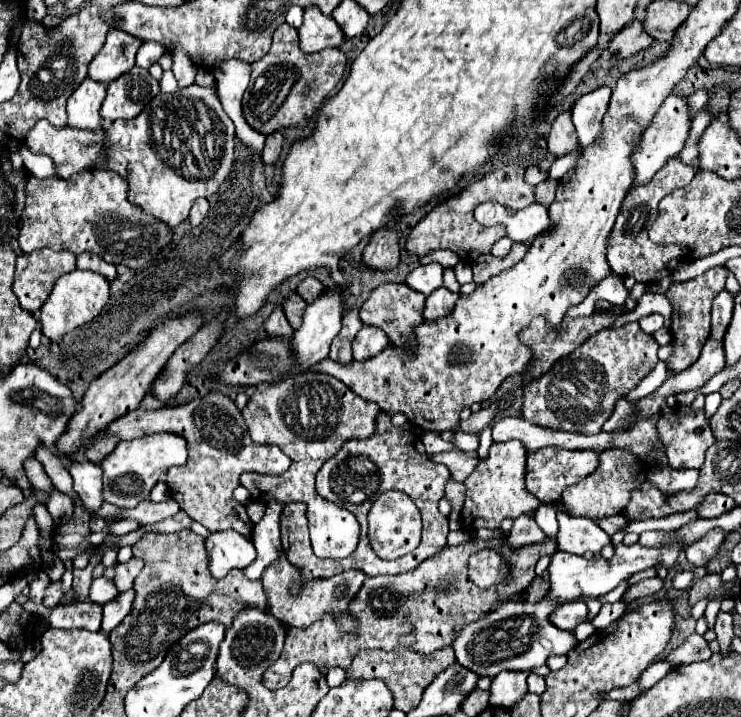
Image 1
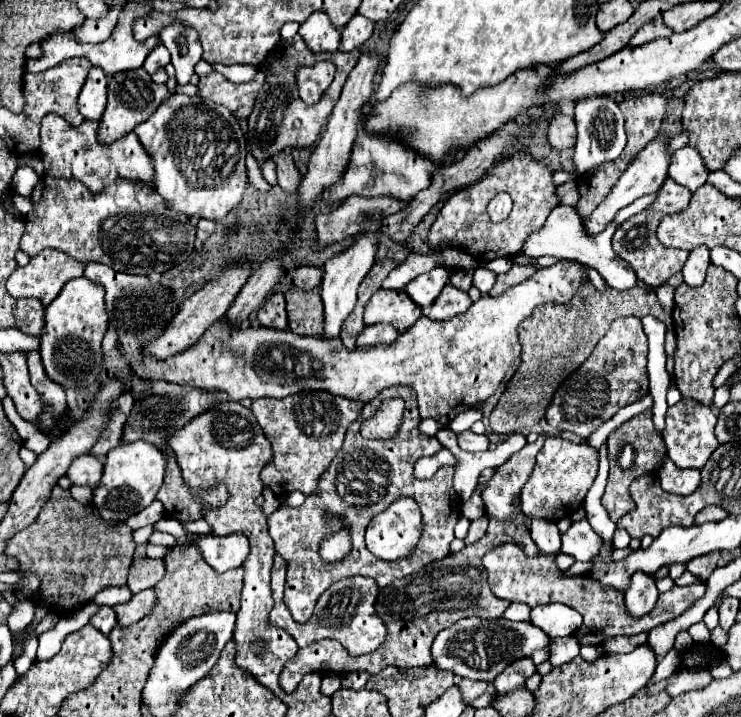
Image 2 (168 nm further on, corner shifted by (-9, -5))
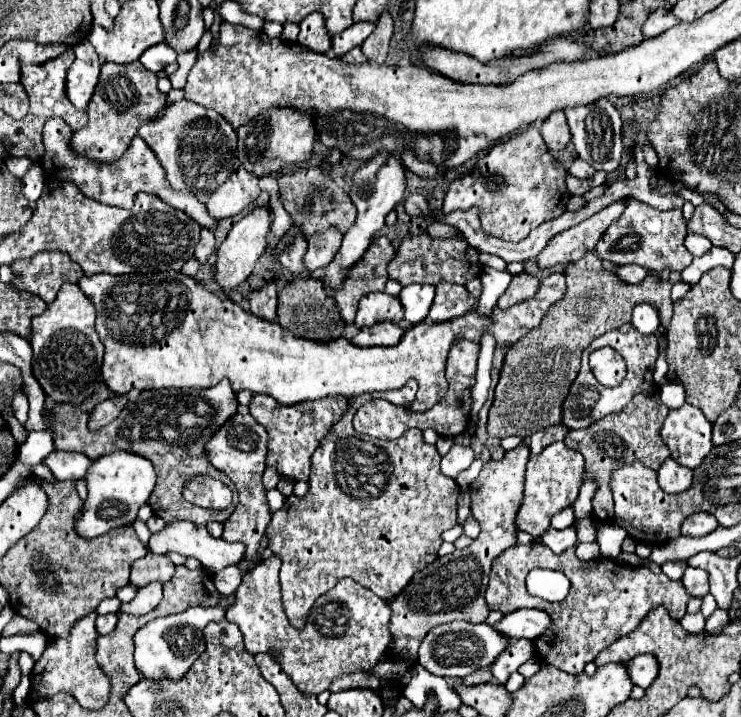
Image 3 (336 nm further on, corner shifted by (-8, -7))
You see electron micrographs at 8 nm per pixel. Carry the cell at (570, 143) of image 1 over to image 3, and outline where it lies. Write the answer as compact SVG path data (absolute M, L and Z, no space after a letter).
M555 111L551 113L545 123L541 125L541 135L549 147L549 151L561 151L565 149L565 145L571 139L569 127L567 127L567 119L563 111Z

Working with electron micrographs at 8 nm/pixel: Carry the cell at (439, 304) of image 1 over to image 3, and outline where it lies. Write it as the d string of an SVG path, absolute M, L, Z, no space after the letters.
M439 283L429 317L433 319L433 323L451 321L451 319L461 317L467 311L471 311L473 305L475 305L475 299L471 297L471 293L463 285Z

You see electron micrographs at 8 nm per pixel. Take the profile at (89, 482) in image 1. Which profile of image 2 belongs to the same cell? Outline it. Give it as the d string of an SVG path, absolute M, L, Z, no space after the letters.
M92 455L76 457L76 461L72 461L72 465L68 467L66 475L74 485L96 487L96 483L102 477L102 463Z

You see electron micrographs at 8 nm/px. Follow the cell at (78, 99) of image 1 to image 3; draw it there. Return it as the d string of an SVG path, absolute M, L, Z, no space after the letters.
M87 39L79 41L73 49L75 49L75 63L67 71L67 97L77 109L87 111L87 105L99 81L101 61L99 55L95 55L91 43L87 43Z

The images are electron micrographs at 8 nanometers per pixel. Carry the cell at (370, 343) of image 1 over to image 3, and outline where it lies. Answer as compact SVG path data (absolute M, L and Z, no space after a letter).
M375 323L371 327L363 327L351 341L359 347L367 347L367 345L393 345L401 339L403 329L395 323Z

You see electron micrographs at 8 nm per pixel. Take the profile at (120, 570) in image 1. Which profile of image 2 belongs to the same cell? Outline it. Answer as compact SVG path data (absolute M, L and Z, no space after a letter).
M134 559L130 565L130 575L128 575L128 587L132 593L138 593L142 589L154 587L162 577L164 577L166 565L160 559Z

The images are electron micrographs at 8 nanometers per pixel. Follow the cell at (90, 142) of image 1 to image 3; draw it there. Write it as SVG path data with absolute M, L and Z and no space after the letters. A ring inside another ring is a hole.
M51 117L45 127L43 127L43 145L45 145L45 155L41 159L41 167L45 171L47 177L55 177L55 179L63 179L63 181L73 181L83 195L99 201L99 203L107 203L107 205L117 205L117 207L133 207L133 197L139 191L157 195L163 203L185 211L187 215L191 215L191 219L195 219L201 227L207 229L215 229L217 221L209 219L207 209L203 207L203 203L199 203L195 199L195 195L189 195L185 191L169 191L169 183L165 179L165 171L163 167L159 167L159 161L155 159L153 151L143 143L143 139L135 137L131 141L131 145L127 147L127 151L123 153L123 159L113 161L113 163L95 163L83 155L77 155L71 147L71 137L73 131L71 127L67 127L67 123L59 117ZM121 161L123 161L123 169L121 169Z

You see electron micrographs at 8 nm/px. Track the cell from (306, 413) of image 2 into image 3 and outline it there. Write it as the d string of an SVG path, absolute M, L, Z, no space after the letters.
M253 395L249 413L261 423L267 433L267 467L275 467L281 477L293 481L307 481L311 469L311 455L321 445L321 441L331 433L333 425L343 417L343 411L349 409L349 401L343 397L327 397L317 401L303 401L297 405L279 405L267 395Z

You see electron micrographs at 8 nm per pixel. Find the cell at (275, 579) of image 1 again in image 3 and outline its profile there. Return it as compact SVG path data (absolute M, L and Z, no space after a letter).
M271 555L255 569L243 573L243 581L237 589L237 603L227 609L227 619L241 629L247 651L253 655L263 651L279 651L283 671L291 675L299 691L313 695L325 691L335 677L355 671L369 671L381 659L391 641L391 609L387 607L387 601L353 579L341 579L329 593L315 601L307 627L297 631L289 625L281 605L279 567L281 559Z

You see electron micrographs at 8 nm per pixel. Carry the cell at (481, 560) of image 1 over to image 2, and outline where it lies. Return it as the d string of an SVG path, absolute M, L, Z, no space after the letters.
M504 543L486 555L482 559L482 565L488 571L488 583L492 593L500 599L506 599L510 603L526 603L528 607L544 603L564 603L576 609L584 617L582 627L574 633L580 645L602 645L608 637L630 637L642 631L650 631L656 625L682 615L684 609L688 609L696 599L704 595L704 583L692 583L686 587L674 585L670 591L660 593L658 603L650 613L642 617L630 617L624 603L624 593L616 593L616 589L600 589L600 585L596 585L596 581L592 581L588 573L566 577L556 565L556 555L528 557L518 545Z

